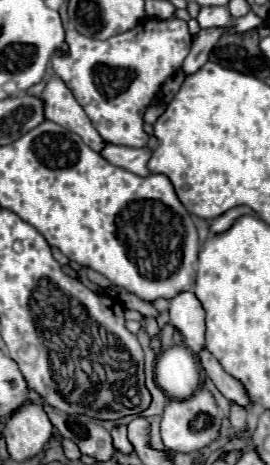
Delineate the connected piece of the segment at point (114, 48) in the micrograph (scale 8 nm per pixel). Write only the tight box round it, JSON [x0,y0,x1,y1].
[51,20,191,148]

